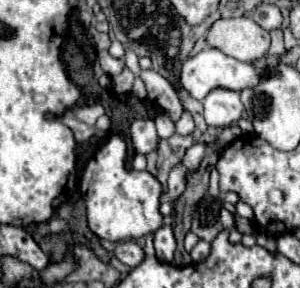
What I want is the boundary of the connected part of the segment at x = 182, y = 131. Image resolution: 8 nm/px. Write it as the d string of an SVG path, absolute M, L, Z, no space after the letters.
M184 111L181 118L175 124L176 133L183 136L190 135L194 128L195 123L192 116L187 111Z

